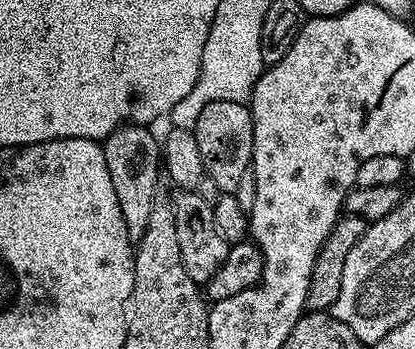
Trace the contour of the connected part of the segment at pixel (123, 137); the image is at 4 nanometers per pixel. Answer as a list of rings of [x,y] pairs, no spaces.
[[[122,125],[103,140],[107,157],[107,173],[111,173],[111,185],[115,185],[115,197],[119,197],[119,213],[127,225],[127,237],[136,245],[147,233],[147,221],[151,221],[151,209],[158,194],[157,174],[162,174],[162,144],[145,125]]]

